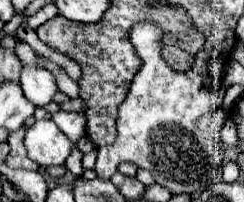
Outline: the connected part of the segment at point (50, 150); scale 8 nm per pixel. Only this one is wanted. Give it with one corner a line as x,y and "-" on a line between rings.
50,118
36,120
24,138
24,146
28,150
28,158
38,162
40,166
64,166
70,152
76,148
80,152
96,150
94,142
88,136
82,136
78,142
72,142

